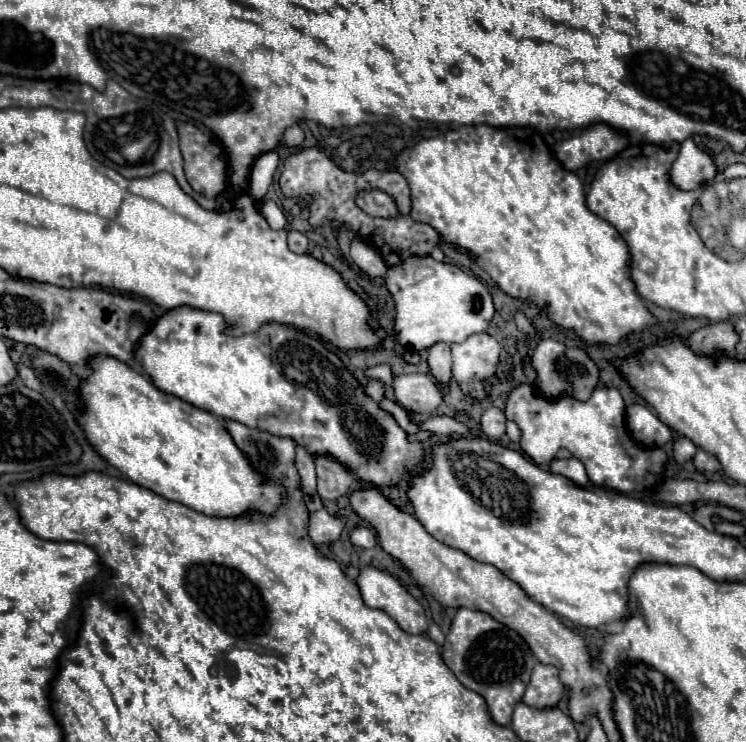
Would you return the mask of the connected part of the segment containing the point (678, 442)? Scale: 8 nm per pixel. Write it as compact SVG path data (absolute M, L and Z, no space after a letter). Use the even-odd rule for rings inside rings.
M677 436L673 440L673 458L677 460L677 464L683 464L683 462L691 460L695 456L695 450L697 450L697 446L685 436Z

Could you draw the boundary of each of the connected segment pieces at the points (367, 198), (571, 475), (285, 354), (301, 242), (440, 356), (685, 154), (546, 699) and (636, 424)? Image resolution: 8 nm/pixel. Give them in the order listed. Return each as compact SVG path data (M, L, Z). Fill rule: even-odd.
M373 188L373 190L361 190L357 194L357 206L369 214L369 216L385 216L385 218L397 218L399 208L395 200L391 200L389 194Z
M571 456L569 460L553 460L549 470L555 472L555 474L565 476L565 478L569 478L569 480L573 480L577 486L587 486L587 484L589 484L585 466L581 464L581 460L573 458L573 456Z
M177 306L157 316L153 328L145 336L141 336L133 352L133 362L163 392L175 394L181 400L215 416L237 420L251 428L271 430L271 434L291 436L313 456L331 454L337 460L345 462L367 486L389 486L395 484L405 470L415 470L423 456L421 444L407 442L407 432L401 430L397 422L387 412L383 412L375 400L363 394L355 376L351 374L349 378L343 362L337 358L337 354L327 350L321 340L275 322L265 324L253 334L243 334L237 338L227 336L223 330L225 320L221 314L197 310L191 306Z
M289 232L289 248L297 254L307 252L307 236L301 232Z
M437 342L427 352L429 352L427 362L429 362L431 374L435 376L435 380L437 382L447 382L451 378L451 350L449 350L449 344Z
M693 138L681 144L679 156L671 166L671 180L681 190L697 190L699 186L711 182L717 174L715 160L699 148Z
M537 664L531 674L531 682L527 684L523 702L537 710L555 708L565 694L565 686L559 680L559 672L553 666Z
M627 406L627 428L639 446L663 446L673 438L673 432L647 406Z

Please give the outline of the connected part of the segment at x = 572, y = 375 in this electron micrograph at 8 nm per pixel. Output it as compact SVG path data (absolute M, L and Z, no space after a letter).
M541 340L533 354L533 366L537 370L535 386L543 396L557 398L557 396L573 396L577 400L587 400L597 386L599 370L591 358L579 348L567 348L557 340Z

